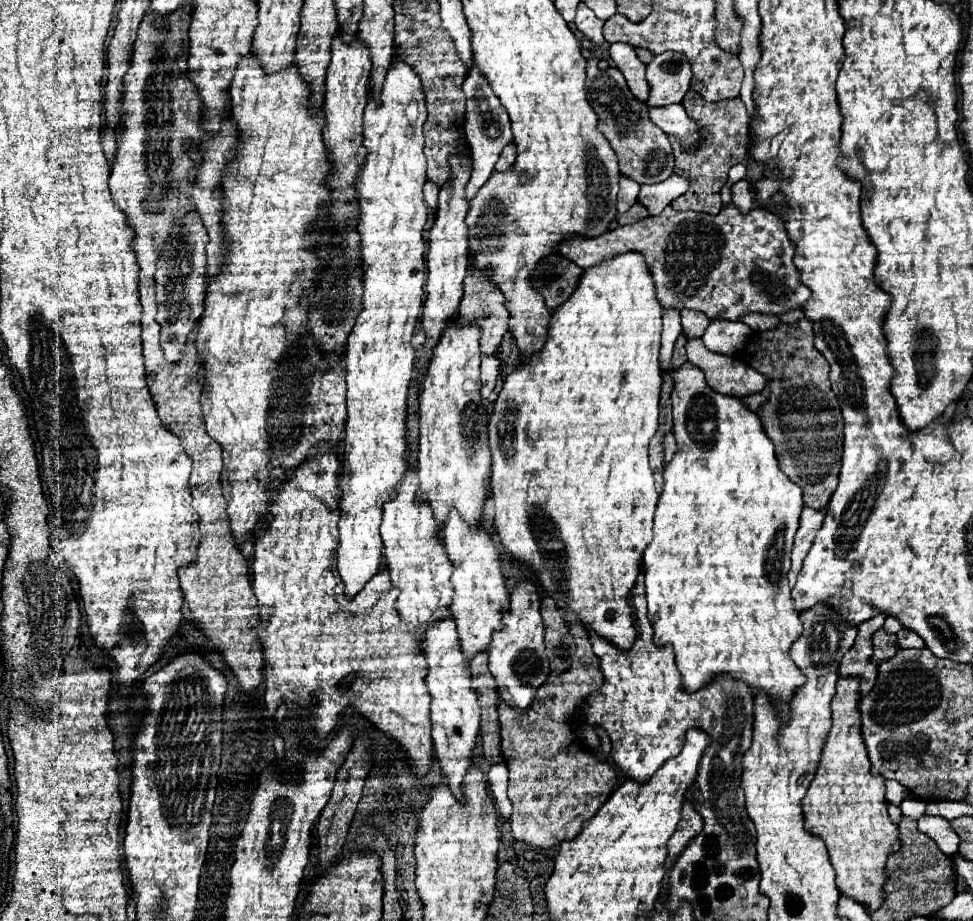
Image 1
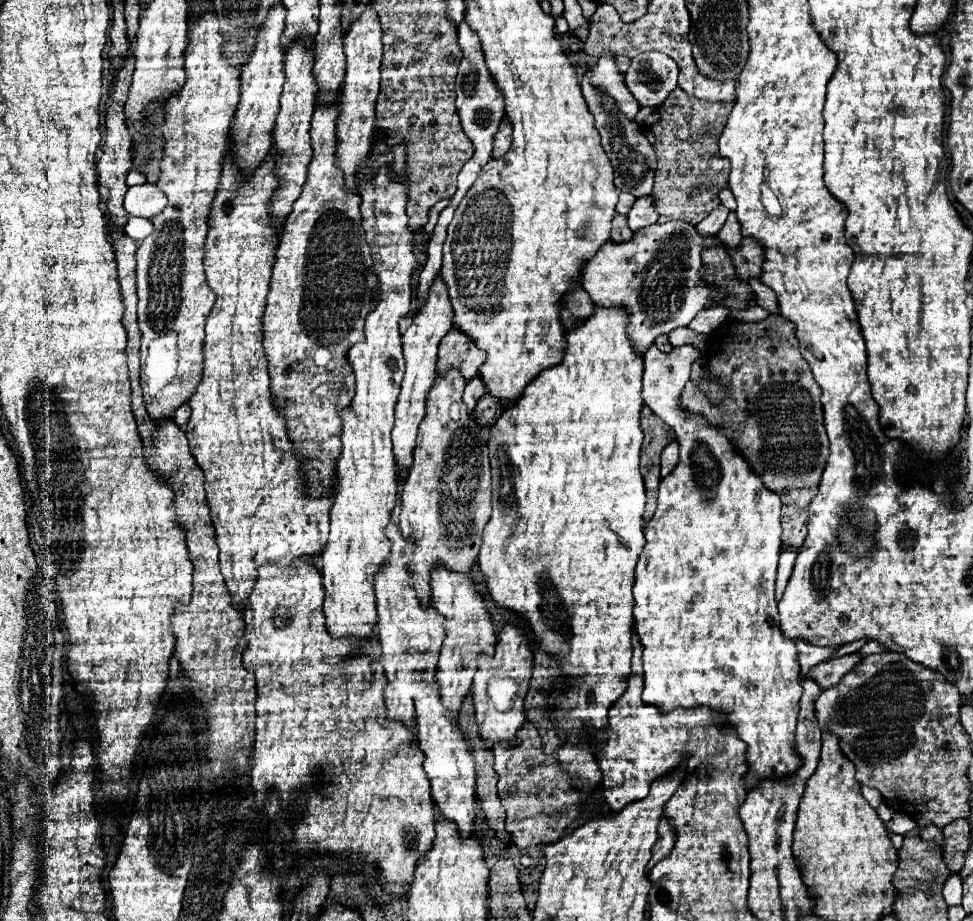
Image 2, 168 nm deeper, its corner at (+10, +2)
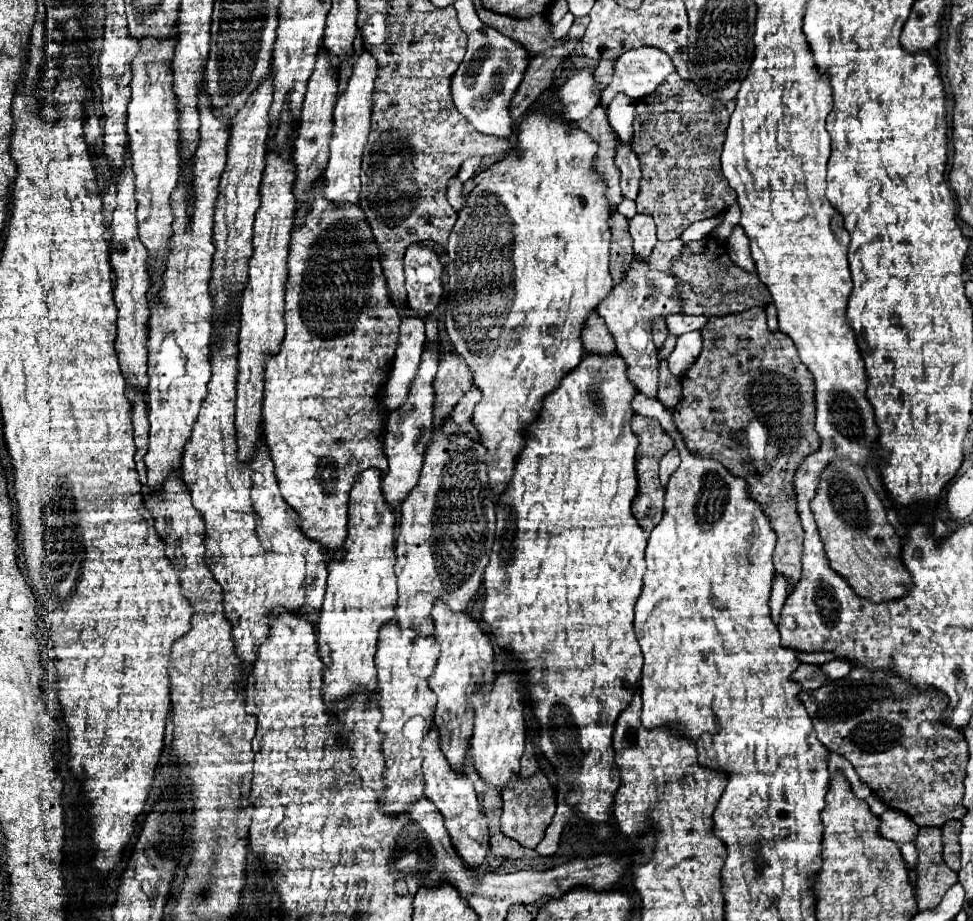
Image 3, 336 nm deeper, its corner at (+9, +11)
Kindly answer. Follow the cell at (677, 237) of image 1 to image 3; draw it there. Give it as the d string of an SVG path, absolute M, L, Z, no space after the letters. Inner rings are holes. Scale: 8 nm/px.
M677 237L671 241L657 241L651 255L647 259L633 257L629 269L625 271L623 279L611 287L609 295L599 303L597 313L603 315L617 351L629 365L629 379L633 381L635 389L645 395L657 395L657 347L653 345L651 325L655 317L667 317L681 313L681 293L679 293L679 279L671 273L671 265L685 243Z

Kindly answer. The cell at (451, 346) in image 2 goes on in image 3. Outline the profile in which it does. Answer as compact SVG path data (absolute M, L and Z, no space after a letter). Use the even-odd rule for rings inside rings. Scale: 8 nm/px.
M455 351L443 353L443 357L439 361L437 377L433 381L433 387L435 387L435 423L441 423L441 419L449 419L457 401L471 387L471 381L473 381L473 375L471 375L465 359Z

